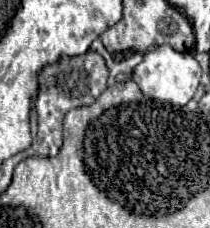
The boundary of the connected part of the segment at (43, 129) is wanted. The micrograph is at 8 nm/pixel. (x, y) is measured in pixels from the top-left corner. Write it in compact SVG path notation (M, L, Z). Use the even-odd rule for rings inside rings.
M89 51L79 57L65 57L59 65L49 65L39 75L39 93L35 109L39 117L39 155L55 157L63 145L63 117L73 107L91 105L107 87L109 71L101 55Z

